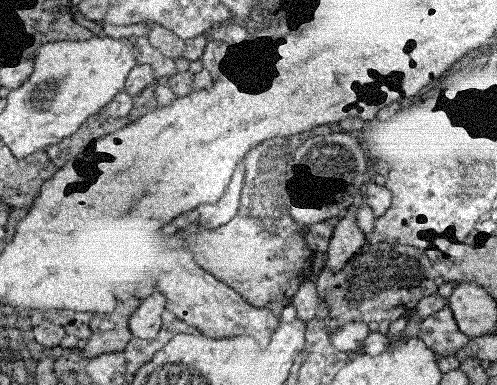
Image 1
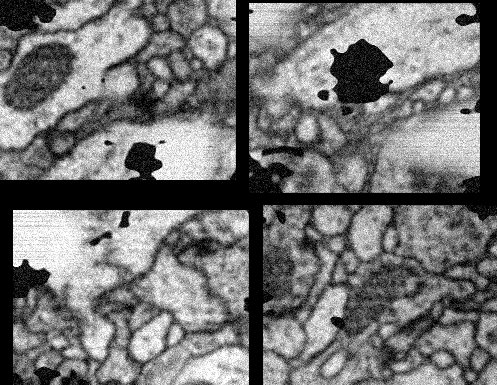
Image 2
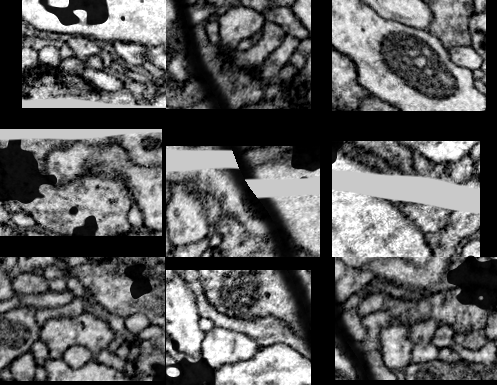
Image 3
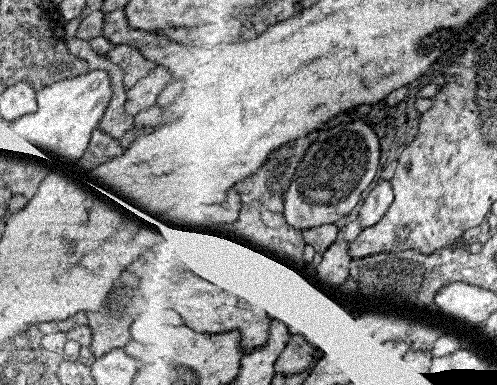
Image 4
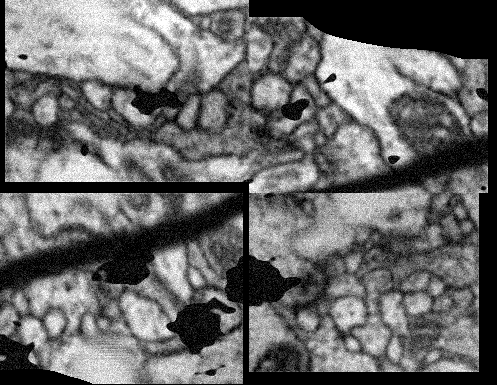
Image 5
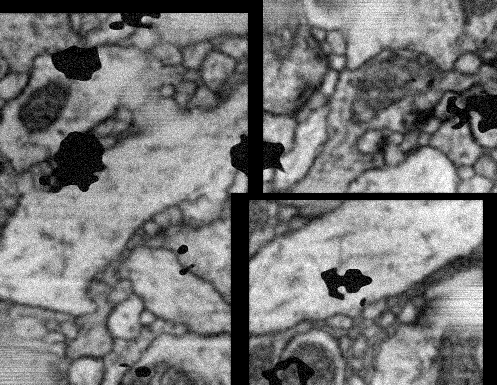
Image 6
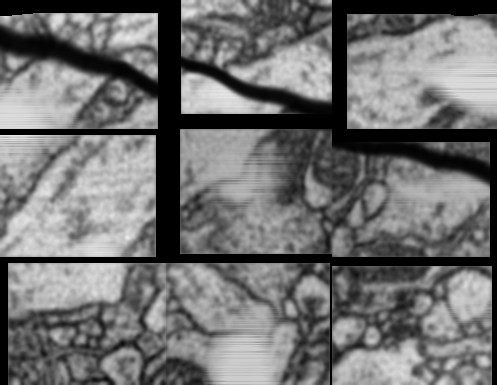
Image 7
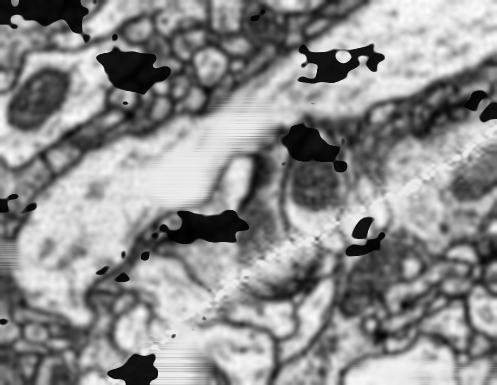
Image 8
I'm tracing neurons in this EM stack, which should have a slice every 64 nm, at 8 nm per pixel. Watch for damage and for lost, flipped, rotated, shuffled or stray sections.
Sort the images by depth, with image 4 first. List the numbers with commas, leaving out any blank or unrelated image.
4, 7, 1, 6, 8, 2, 3, 5

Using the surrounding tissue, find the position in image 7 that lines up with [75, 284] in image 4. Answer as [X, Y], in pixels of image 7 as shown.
[90, 275]

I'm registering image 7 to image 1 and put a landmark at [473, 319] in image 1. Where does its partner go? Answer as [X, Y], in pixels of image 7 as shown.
[471, 312]

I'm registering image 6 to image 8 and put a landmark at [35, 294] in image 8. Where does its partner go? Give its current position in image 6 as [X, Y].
[26, 287]

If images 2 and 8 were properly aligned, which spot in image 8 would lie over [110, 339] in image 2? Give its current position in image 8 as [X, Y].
[89, 329]

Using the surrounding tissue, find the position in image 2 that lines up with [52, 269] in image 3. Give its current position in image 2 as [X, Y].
[472, 281]

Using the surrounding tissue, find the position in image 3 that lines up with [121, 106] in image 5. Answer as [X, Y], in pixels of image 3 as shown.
[152, 54]

